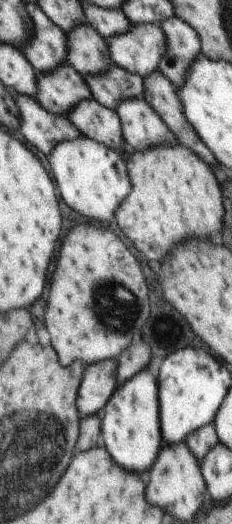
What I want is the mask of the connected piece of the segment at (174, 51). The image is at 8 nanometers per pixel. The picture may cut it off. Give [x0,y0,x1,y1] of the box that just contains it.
[158,16,202,90]

